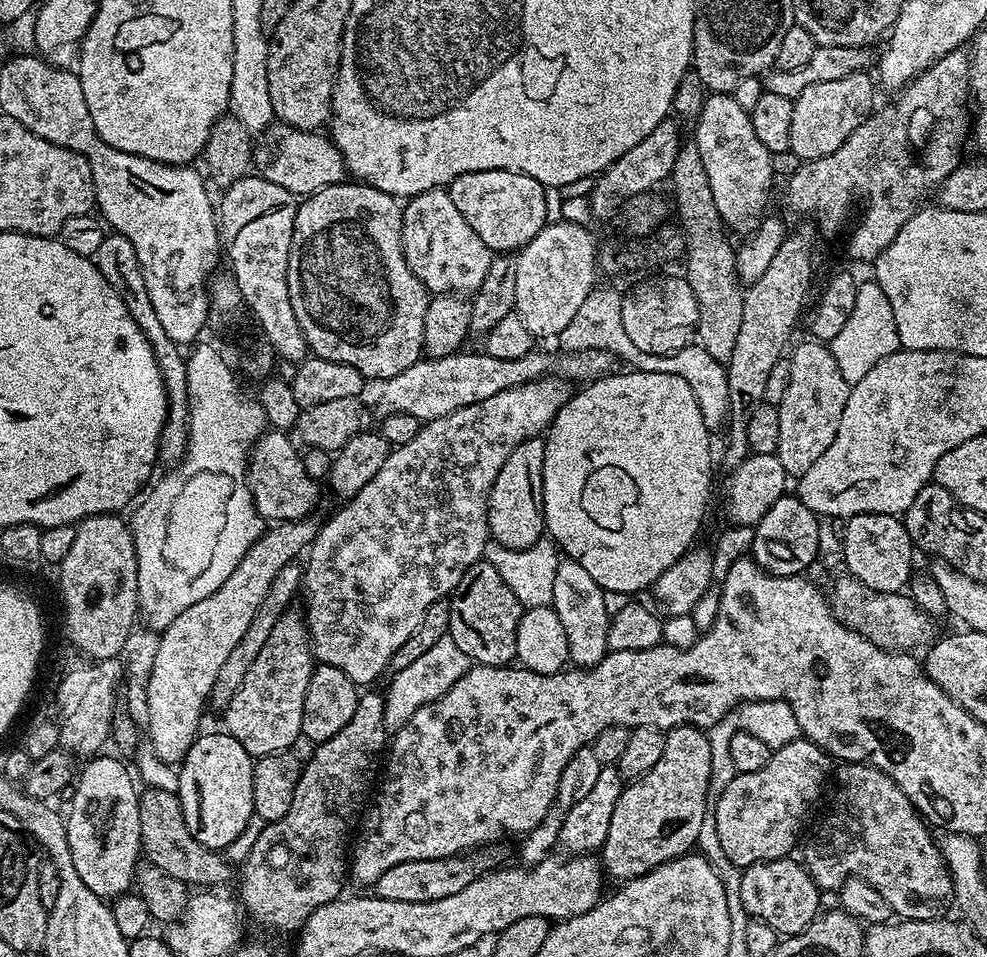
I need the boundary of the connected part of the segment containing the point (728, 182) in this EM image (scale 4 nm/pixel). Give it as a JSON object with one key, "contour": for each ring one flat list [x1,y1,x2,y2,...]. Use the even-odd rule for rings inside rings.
{"contour":[[730,94,709,95,699,118,694,122,694,128,694,139,710,180,718,214,732,232,751,233,765,215,764,207,772,192,772,153,766,150,766,146,762,146,758,134,754,134,754,122,749,112,742,110,742,106,738,106]]}

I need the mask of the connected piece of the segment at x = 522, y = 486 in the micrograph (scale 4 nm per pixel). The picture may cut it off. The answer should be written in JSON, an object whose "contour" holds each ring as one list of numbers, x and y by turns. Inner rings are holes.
{"contour":[[540,436,522,442,498,470,488,499,488,535,504,548,529,548,545,535,544,527,544,441]]}

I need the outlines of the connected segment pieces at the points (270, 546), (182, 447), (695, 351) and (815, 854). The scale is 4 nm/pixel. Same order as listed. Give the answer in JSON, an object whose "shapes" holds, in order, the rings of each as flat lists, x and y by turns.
{"shapes":[[[305,518,273,523,258,542,250,546,246,558,238,564,238,570,234,570,210,598,202,598,202,602,194,602,194,606,182,610,182,614,159,633,156,652,151,653,152,673,146,694,146,740,162,762,179,765,197,736,201,735,200,711,209,703,222,662,230,658,234,646,242,642,242,634,246,634,250,622,254,622,262,598,270,594,274,574,278,574,282,566,293,563,296,555,300,551,301,555,311,545,318,531,317,521,314,521]],[[105,234,102,243,98,245,94,263,96,269,102,274,102,278,106,278,106,282,110,282,110,286,114,286,114,290,118,290,118,298,122,298,130,318,134,318,134,322,138,322,138,330,142,330,142,334,146,336,146,342,150,342,150,350,154,350,154,358,158,362,160,373,164,379,164,388,168,391,168,421,162,426,162,434,158,442,159,459,163,463,165,460,165,465,175,466,186,454,188,445,186,360,183,355,180,357,181,345,176,344,168,337,154,306,150,306,146,278,142,278,142,266,138,266,138,254,134,254,134,246,130,246,130,242,126,242,126,238,115,234]],[[597,286,592,289,590,294,586,294,586,302,582,302,582,306,578,311,575,312,574,318,571,320,570,323,566,326,566,330,562,330,558,337,558,343,564,347,563,351,565,353,570,352,581,352,582,350,606,350,607,352,611,353,612,356,616,357,619,361,624,362,626,360,629,364,627,364,633,371,642,372,642,373,658,373,658,374,673,374,677,375,678,378,683,378,686,382,690,385,690,390,694,392,694,396,698,399,698,406,702,413,702,420,706,423,706,428,709,432,716,432,716,430,723,429,725,422,727,421,728,415,728,406,729,406,729,380,728,380,728,371,727,367,720,361,713,358,709,352,706,352,699,343,691,342,686,347,682,347,680,350,673,352,672,354,668,355,656,355,656,354,648,354,648,352,642,352,642,350,638,350,638,347,629,339,629,335,626,334,625,325,622,322,622,304,623,304,623,295,620,292,616,293,612,288,603,288,603,286]],[[841,763,836,772,836,781,832,784,832,801,828,804,828,813,820,820,816,833,803,841,805,870,814,878,821,890,839,890,851,876,862,878,890,902,893,913,901,920,939,920,949,915,948,907,953,907,954,886,948,867,944,864,944,855,940,853,937,837,932,837,929,827,916,807,902,794,902,790,882,770,869,764]]]}

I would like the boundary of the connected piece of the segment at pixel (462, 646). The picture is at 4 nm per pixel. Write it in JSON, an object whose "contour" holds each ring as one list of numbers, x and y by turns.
{"contour":[[481,558,465,570,462,582,452,592,448,635,470,661,502,668,517,659,516,631,521,615,522,606,514,598,514,590,502,582,502,574,494,570,491,562]]}

